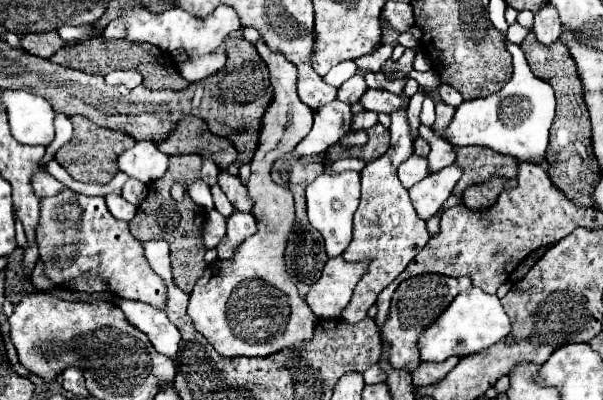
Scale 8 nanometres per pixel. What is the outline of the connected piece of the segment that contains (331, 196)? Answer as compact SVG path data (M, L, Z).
M357 171L321 173L307 187L307 217L309 217L309 223L323 235L325 253L329 257L339 257L351 243L353 213L359 205L359 197L361 197L361 175Z

